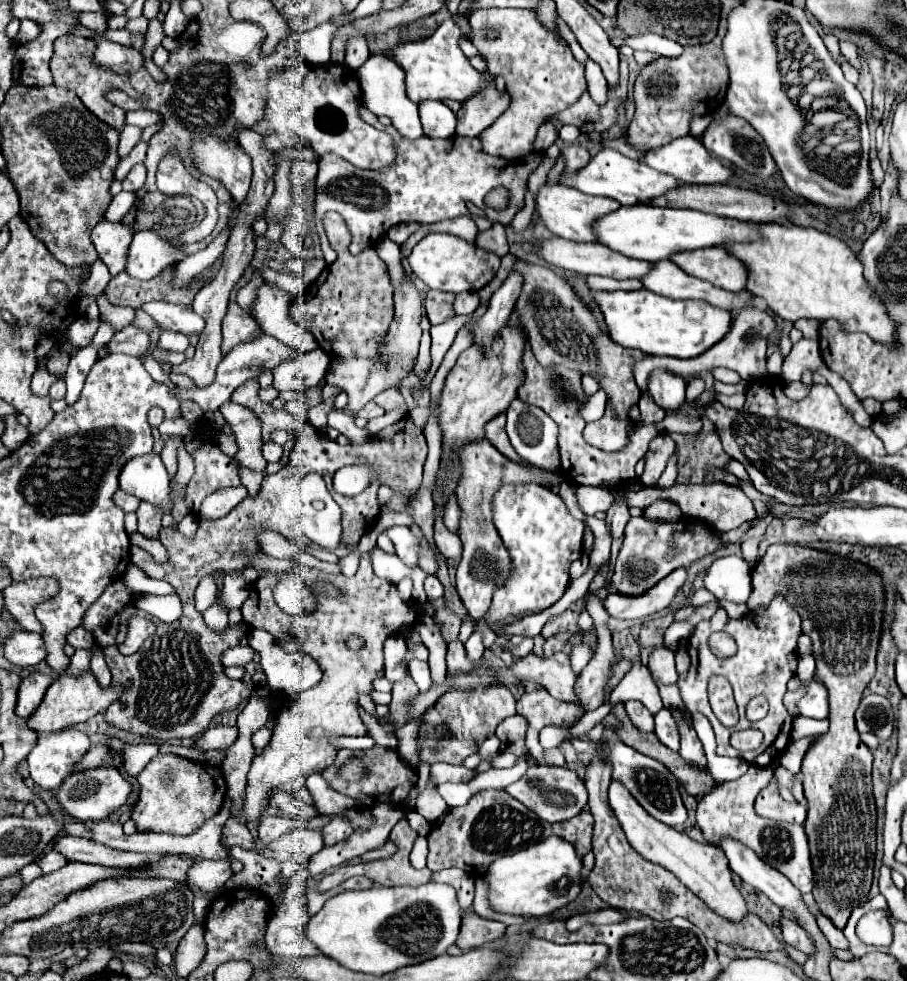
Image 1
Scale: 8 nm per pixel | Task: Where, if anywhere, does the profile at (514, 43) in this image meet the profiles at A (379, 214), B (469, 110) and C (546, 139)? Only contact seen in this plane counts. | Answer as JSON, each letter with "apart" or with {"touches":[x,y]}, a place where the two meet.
{"A":{"touches":[500,156]},"B":{"touches":[501,114]},"C":{"touches":[536,134]}}

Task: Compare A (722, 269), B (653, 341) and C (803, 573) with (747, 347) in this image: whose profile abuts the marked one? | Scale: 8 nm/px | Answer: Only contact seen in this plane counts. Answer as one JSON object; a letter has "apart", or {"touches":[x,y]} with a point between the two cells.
{"A":"apart","B":{"touches":[699,354]},"C":"apart"}

